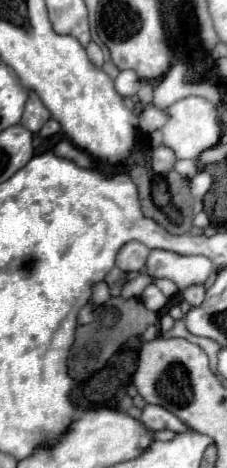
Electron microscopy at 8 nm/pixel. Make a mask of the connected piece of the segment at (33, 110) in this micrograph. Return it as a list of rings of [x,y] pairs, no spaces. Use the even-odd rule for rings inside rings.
[[[30,90],[26,108],[24,108],[24,116],[22,116],[22,126],[26,126],[30,132],[38,132],[46,120],[50,120],[50,110],[42,104],[38,94]]]

